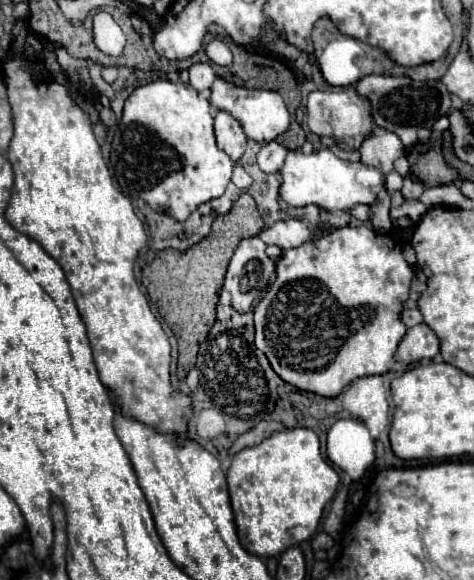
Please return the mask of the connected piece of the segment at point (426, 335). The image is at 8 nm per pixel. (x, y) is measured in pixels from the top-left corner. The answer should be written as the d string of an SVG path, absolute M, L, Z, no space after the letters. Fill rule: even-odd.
M421 323L407 329L405 337L397 347L395 359L403 363L417 363L421 359L433 359L437 353L439 353L437 335L425 323Z

